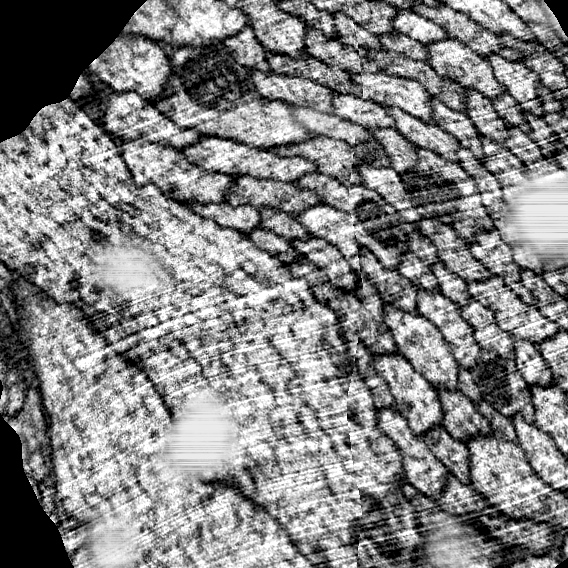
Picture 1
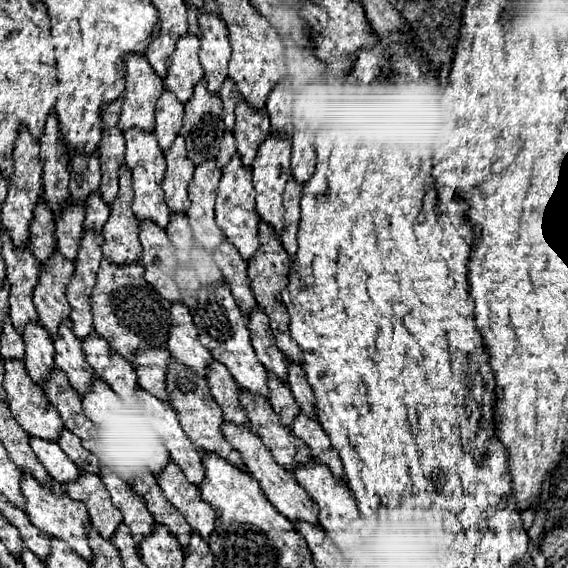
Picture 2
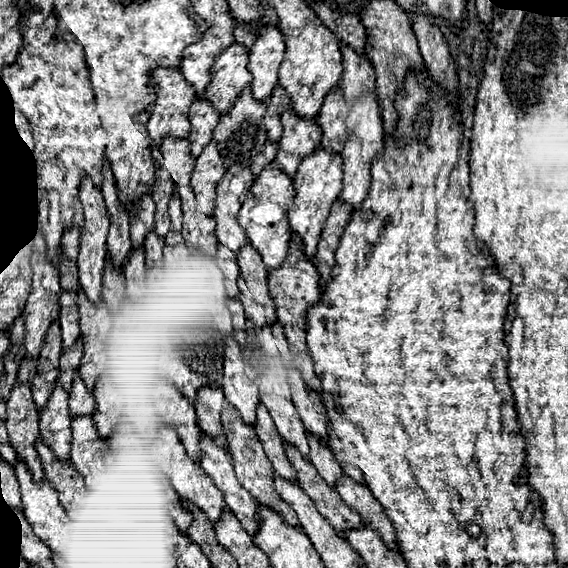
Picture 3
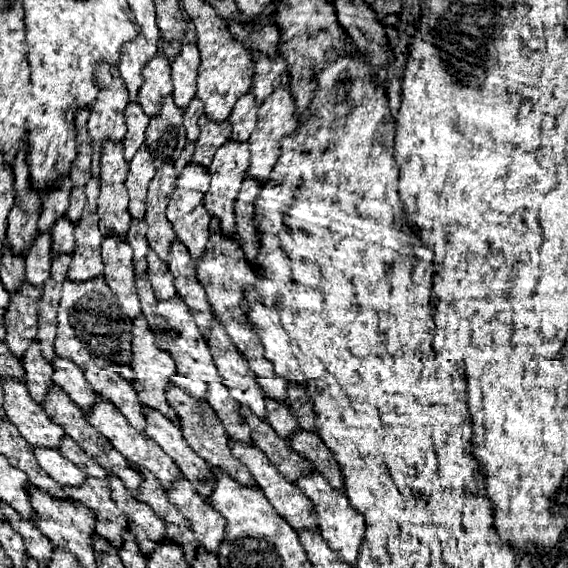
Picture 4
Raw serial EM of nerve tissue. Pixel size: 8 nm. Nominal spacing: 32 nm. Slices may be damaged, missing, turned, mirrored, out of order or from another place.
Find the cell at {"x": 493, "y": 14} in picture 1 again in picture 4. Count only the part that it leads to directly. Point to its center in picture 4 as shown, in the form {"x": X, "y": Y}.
{"x": 10, "y": 485}

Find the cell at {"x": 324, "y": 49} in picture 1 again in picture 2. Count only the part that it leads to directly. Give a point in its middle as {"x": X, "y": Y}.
{"x": 136, "y": 516}

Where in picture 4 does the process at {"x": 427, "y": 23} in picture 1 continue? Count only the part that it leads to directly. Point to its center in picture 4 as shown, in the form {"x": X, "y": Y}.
{"x": 65, "y": 472}

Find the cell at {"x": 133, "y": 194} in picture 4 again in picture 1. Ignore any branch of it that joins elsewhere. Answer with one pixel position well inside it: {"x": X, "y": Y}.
{"x": 488, "y": 334}

